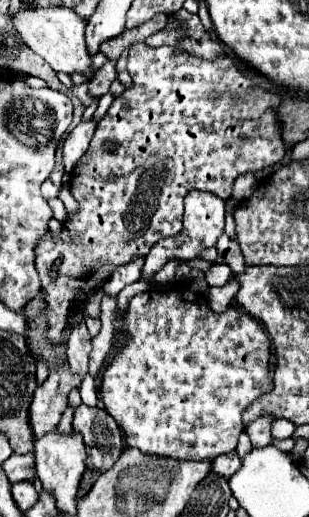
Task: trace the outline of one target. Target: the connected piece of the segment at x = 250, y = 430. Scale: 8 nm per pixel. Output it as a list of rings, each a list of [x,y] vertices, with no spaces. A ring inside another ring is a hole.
[[[262,415],[260,419],[252,421],[252,423],[246,427],[246,433],[248,433],[248,437],[250,437],[250,441],[252,441],[254,447],[266,447],[266,445],[272,441],[270,425],[272,425],[272,417]]]

